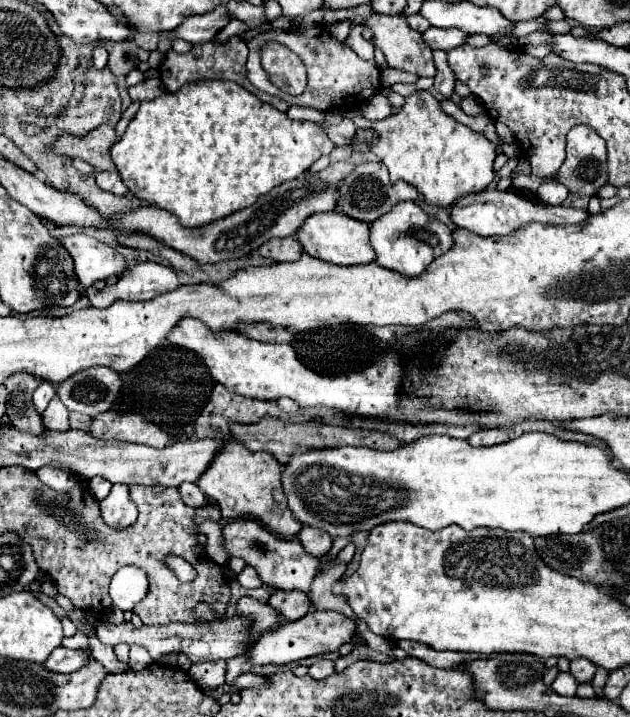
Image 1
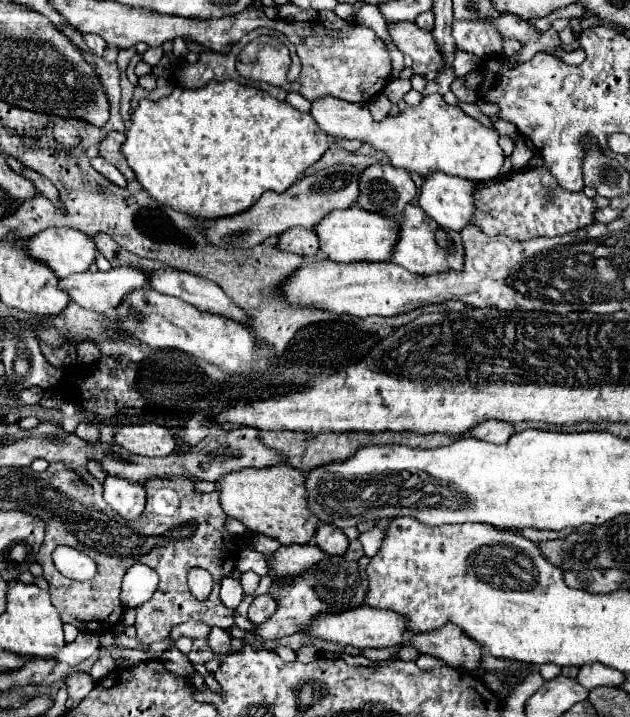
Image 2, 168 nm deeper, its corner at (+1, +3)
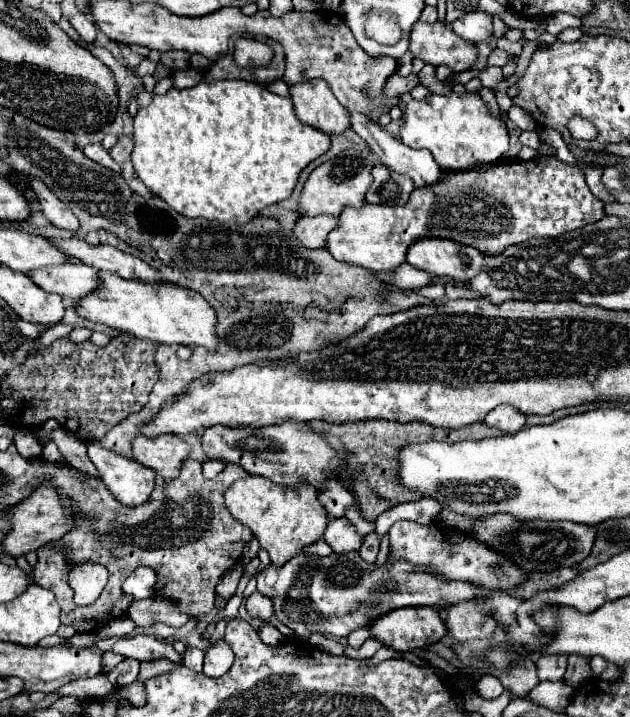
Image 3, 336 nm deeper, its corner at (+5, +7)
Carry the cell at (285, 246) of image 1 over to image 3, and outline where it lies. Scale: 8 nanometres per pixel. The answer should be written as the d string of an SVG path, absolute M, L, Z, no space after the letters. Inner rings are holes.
M302 216L298 218L294 226L294 238L298 244L304 244L306 248L322 248L328 232L336 228L338 218L336 216Z

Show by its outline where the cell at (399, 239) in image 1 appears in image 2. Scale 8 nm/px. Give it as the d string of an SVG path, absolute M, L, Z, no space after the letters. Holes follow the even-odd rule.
M408 204L404 218L400 220L400 240L394 246L392 262L404 266L412 274L418 276L430 276L430 274L440 274L440 272L462 272L464 268L464 246L462 246L462 236L460 232L442 228L436 224L430 216L424 214L422 208Z

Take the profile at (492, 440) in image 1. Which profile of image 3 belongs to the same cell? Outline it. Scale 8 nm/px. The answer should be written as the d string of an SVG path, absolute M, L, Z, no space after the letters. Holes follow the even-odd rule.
M498 406L498 408L494 408L492 412L486 414L484 424L492 426L492 428L498 428L504 434L514 434L520 428L524 428L526 416L516 412L512 406Z

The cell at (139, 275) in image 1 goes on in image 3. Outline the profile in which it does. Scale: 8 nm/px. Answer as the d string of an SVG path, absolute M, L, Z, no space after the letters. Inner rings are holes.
M80 262L40 268L34 272L28 272L28 276L42 290L60 294L66 302L70 302L70 300L80 302L90 292L96 292L96 288L100 286L100 270L96 270L88 264L84 266Z

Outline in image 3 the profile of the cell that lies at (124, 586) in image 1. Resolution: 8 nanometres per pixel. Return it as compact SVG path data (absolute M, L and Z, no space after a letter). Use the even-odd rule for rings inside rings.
M136 568L124 582L122 590L130 594L134 600L144 600L154 594L154 582L156 582L156 572L152 568Z

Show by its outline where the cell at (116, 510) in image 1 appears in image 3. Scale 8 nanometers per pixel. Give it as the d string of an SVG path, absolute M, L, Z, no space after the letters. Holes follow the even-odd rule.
M94 440L88 442L88 456L96 470L100 472L106 488L120 500L124 506L140 506L150 498L154 486L154 474L150 468L144 468L136 460L128 460L114 452L100 448Z

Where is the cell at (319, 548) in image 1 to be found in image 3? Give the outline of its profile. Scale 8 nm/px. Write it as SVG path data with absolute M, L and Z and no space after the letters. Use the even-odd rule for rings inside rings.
M336 518L336 520L330 520L326 530L324 530L324 536L326 544L338 552L338 554L346 554L346 552L354 552L360 548L362 544L362 536L356 534L354 526L346 520L346 518Z

